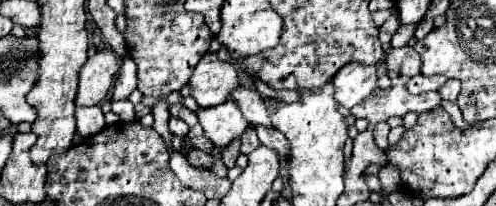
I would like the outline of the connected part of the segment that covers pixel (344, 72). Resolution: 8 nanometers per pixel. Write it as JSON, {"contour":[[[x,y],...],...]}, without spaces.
{"contour":[[[350,62],[334,74],[332,82],[336,88],[336,92],[334,92],[336,102],[344,108],[354,108],[364,98],[368,98],[370,94],[374,94],[378,90],[376,66]]]}

